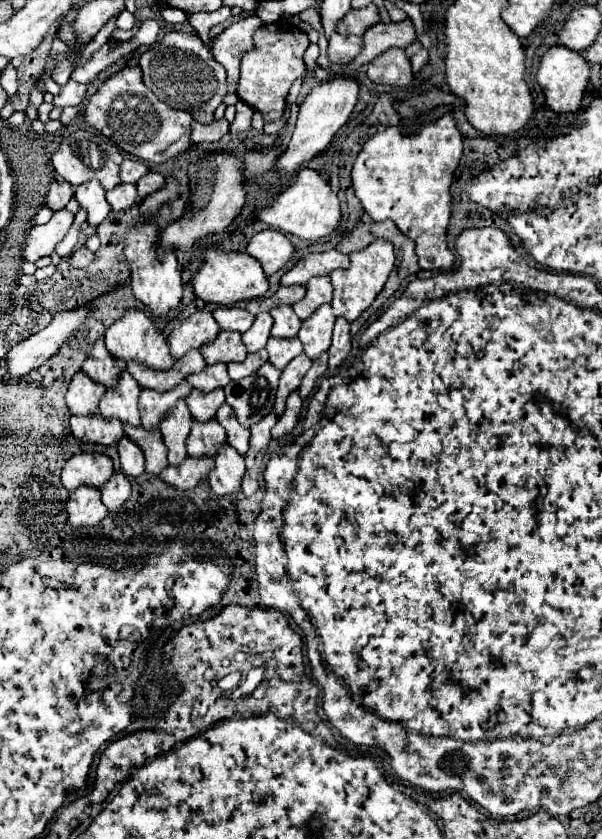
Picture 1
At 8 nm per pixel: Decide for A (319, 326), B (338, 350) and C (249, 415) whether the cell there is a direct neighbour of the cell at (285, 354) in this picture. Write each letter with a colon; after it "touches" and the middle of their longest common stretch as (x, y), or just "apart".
A: touches (301, 343)
B: apart
C: touches (273, 366)

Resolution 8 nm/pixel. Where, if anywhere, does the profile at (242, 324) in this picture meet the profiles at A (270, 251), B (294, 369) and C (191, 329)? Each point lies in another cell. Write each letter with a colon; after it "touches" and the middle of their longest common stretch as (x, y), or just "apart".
A: apart
B: apart
C: touches (216, 321)

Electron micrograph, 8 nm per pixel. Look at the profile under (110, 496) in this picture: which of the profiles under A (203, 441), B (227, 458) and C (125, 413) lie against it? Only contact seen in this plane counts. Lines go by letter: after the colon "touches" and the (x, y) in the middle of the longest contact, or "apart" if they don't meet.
A: apart
B: apart
C: apart

